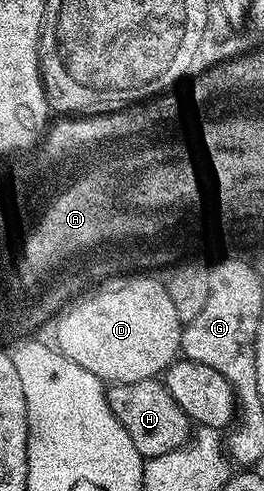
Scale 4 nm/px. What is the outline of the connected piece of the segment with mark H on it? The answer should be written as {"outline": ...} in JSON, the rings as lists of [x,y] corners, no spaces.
{"outline":[[[158,378],[121,383],[106,388],[107,400],[113,413],[121,421],[125,433],[133,437],[133,445],[147,459],[173,453],[173,449],[183,446],[193,434],[193,424],[187,414],[173,401],[166,386]]]}

